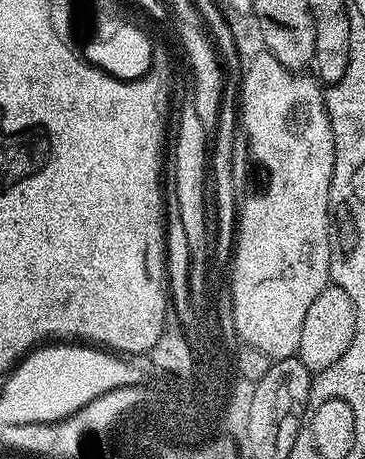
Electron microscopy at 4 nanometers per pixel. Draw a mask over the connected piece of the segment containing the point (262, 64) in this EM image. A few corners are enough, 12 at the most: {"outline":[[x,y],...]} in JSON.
{"outline":[[260,52],[238,122],[234,334],[297,353],[330,285],[336,149],[315,77]]}

